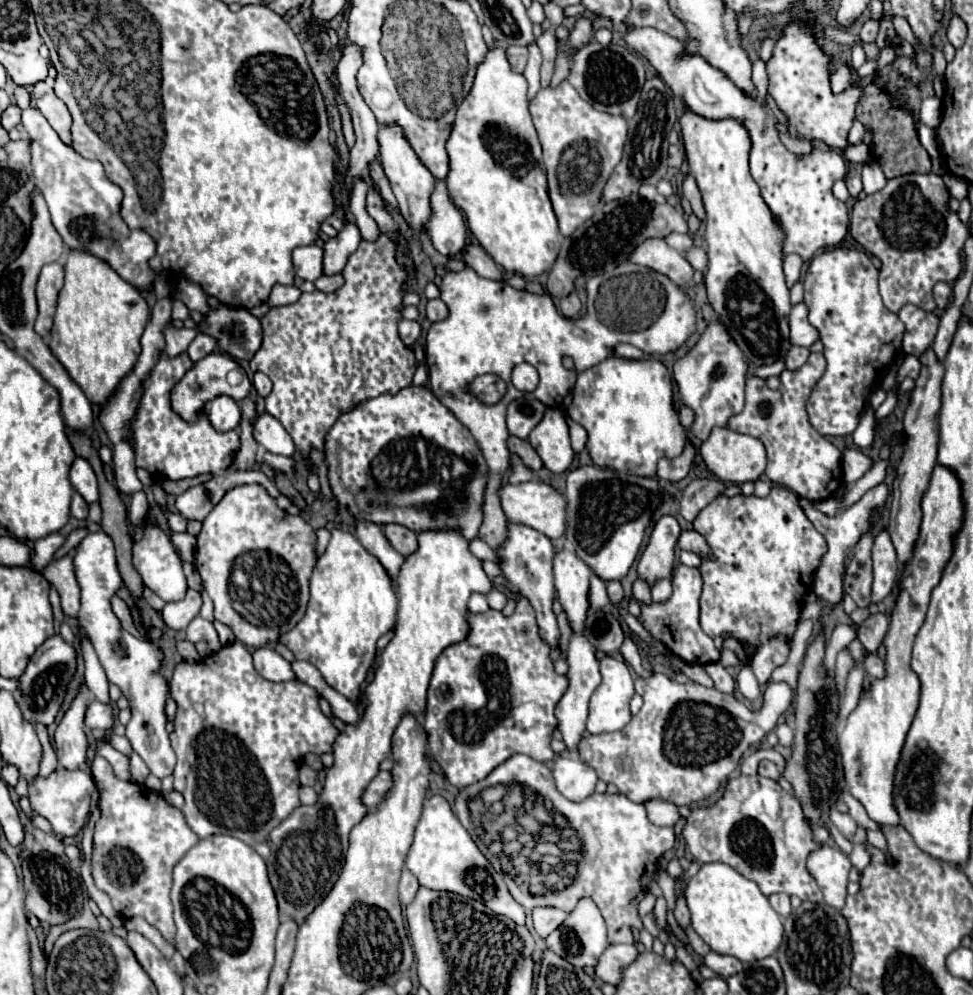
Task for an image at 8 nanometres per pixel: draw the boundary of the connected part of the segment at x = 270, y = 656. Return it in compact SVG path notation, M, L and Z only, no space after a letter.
M269 645L253 651L253 665L269 681L289 681L295 679L291 665Z

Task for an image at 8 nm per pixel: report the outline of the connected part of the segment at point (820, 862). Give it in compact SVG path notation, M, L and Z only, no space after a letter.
M821 845L807 857L807 871L823 891L825 903L841 909L847 897L851 861L833 845Z

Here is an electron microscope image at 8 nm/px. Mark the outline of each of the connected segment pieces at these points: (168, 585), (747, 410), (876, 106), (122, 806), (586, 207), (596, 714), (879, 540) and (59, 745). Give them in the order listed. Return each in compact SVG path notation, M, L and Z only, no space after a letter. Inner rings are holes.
M147 525L143 527L143 539L139 543L133 543L133 565L139 571L143 583L151 591L155 591L163 601L179 601L185 597L187 581L185 581L181 559L175 547L171 545L169 537L161 529L147 527Z
M811 353L807 363L795 371L785 369L781 373L781 387L777 391L769 389L765 379L751 375L745 387L745 407L741 413L729 419L729 429L737 433L745 433L757 437L767 449L767 469L765 475L783 485L797 495L809 501L825 501L835 497L837 491L843 487L843 473L841 473L841 449L837 449L829 439L817 433L805 411L807 395L815 381L825 373L825 357L823 353ZM761 403L769 403L771 409L767 415L759 411Z
M871 83L863 89L863 97L859 99L859 105L855 109L855 117L857 117L857 121L861 121L873 129L873 133L875 133L873 157L885 171L887 179L907 175L907 173L929 173L931 171L931 159L917 139L915 121L913 121L911 113L907 113L905 109L891 107L889 97L875 83Z
M95 757L91 773L99 789L97 805L101 811L93 831L91 853L95 885L111 897L121 917L131 919L131 915L141 915L155 925L169 943L175 943L175 921L169 899L171 873L199 839L185 823L183 813L169 805L161 793L149 791L133 781L117 779L107 759Z
M567 79L557 87L539 89L539 93L529 101L529 111L543 147L549 197L559 221L559 231L563 235L571 235L593 215L601 201L607 177L621 161L627 139L627 121L623 117L595 111L579 97Z
M605 655L599 661L599 665L601 665L601 677L603 677L603 681L597 687L597 691L593 693L591 701L589 701L589 719L587 719L587 731L593 733L593 735L613 733L613 731L623 729L631 721L629 701L631 701L631 697L635 693L629 667L621 659L615 659L615 657Z
M881 531L873 543L873 603L891 595L899 577L899 561L887 531Z
M83 685L55 731L55 753L59 765L65 769L81 769L85 765L87 737L83 731L83 719L87 703L89 703L89 689Z

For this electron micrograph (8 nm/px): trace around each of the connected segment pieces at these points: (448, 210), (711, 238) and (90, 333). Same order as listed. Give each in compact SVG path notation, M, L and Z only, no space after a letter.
M439 179L431 201L433 201L433 217L429 221L429 237L433 241L433 247L445 257L455 257L465 249L467 239L463 215L449 201L447 185Z
M685 111L685 115L681 117L681 133L689 161L689 171L699 183L699 191L703 195L703 203L707 211L705 241L707 241L709 265L705 273L705 285L707 285L709 301L721 323L729 329L731 337L741 347L745 359L757 367L769 365L779 357L787 355L791 347L789 325L787 325L791 303L783 275L783 255L781 255L783 231L775 223L769 207L761 199L757 183L749 173L749 149L751 149L749 133L741 123L733 119L709 121L699 115L693 115L691 111Z
M83 251L69 253L49 347L91 403L105 405L123 377L131 373L141 353L139 341L147 321L149 307L133 285L123 281L105 261Z

